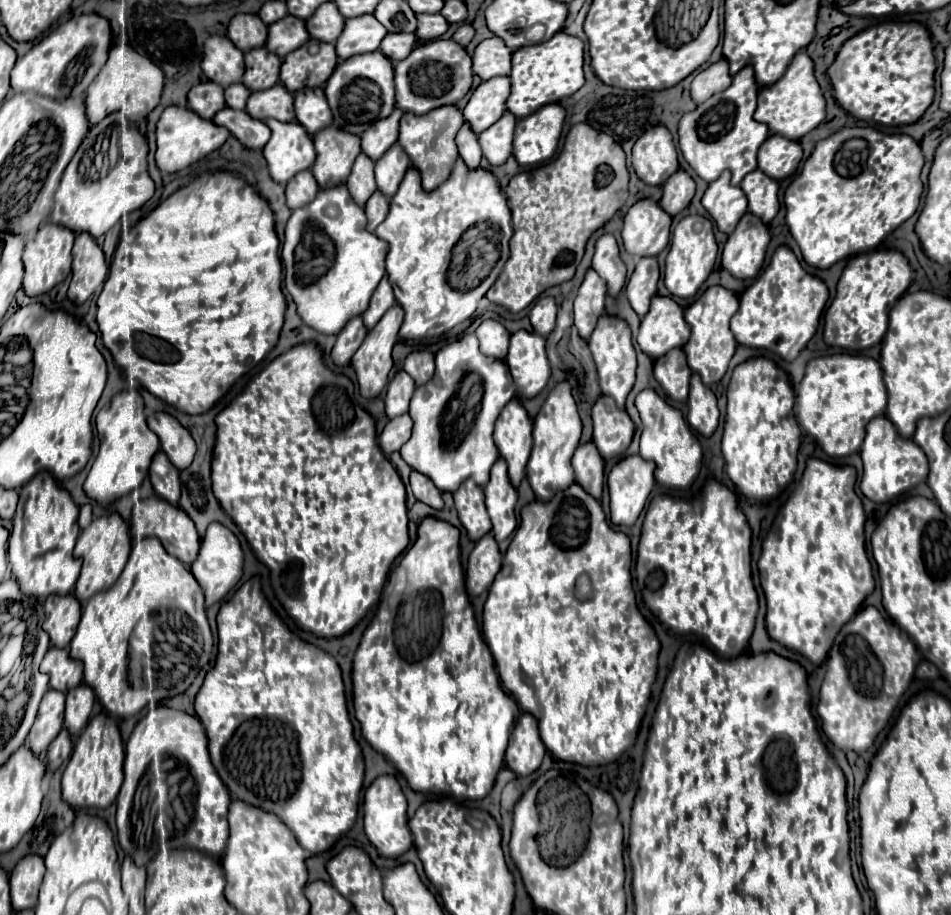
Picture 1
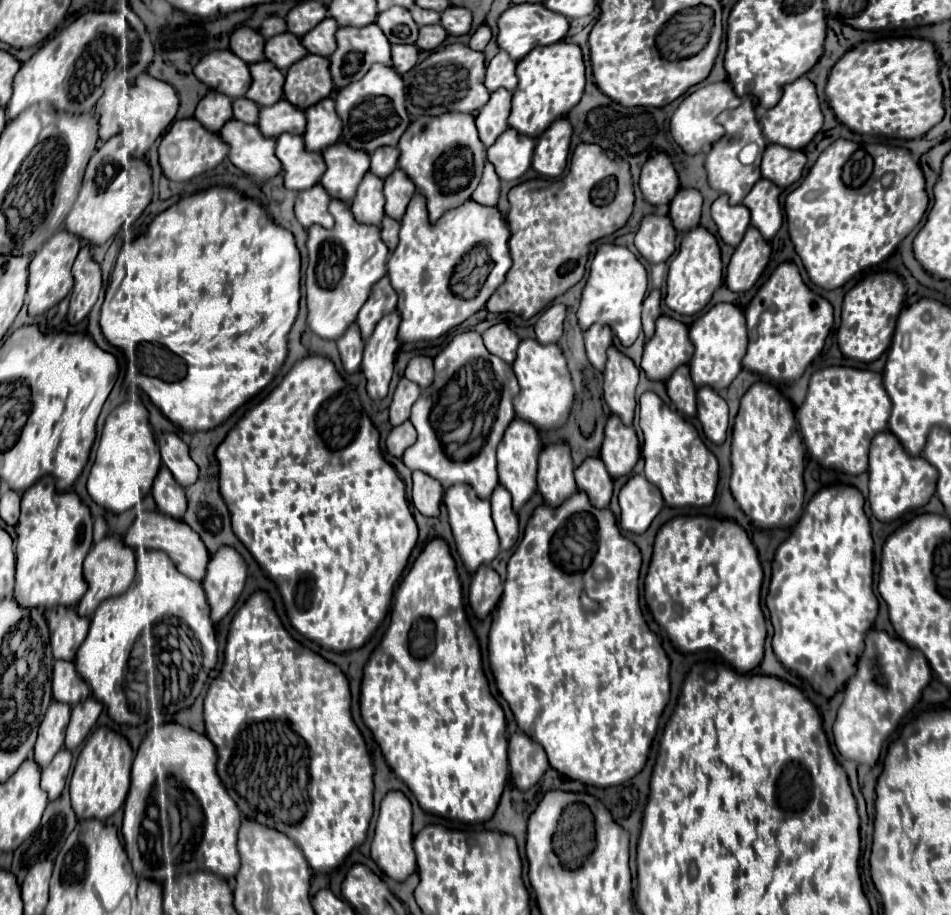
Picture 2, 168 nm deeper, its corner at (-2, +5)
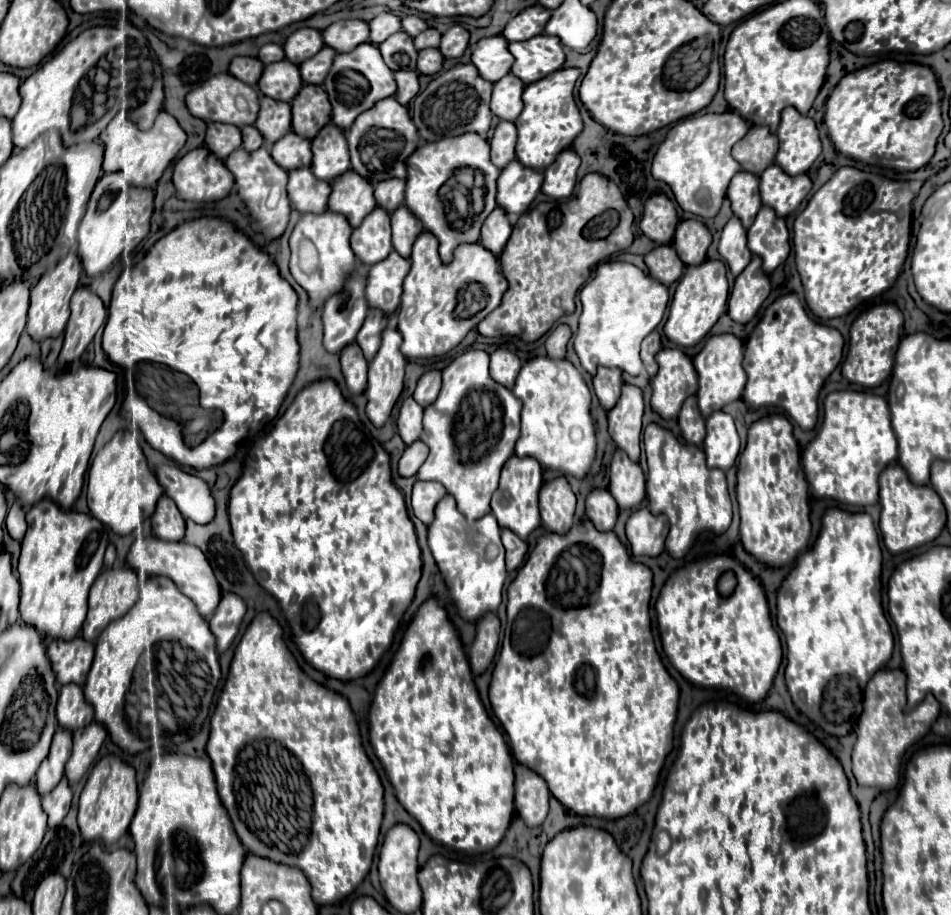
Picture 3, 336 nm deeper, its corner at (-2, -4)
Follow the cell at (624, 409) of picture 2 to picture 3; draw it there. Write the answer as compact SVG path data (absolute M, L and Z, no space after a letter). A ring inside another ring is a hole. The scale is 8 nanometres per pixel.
M622 383L622 395L608 411L608 431L616 445L632 457L640 459L640 431L642 431L642 389L630 383Z

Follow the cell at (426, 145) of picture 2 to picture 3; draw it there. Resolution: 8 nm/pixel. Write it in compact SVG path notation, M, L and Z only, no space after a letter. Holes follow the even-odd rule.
M462 133L440 141L424 141L406 161L406 205L428 231L440 241L442 261L452 259L452 249L464 241L480 237L484 215L496 205L498 167L490 161L490 143L478 133ZM470 159L480 159L480 169L470 167Z

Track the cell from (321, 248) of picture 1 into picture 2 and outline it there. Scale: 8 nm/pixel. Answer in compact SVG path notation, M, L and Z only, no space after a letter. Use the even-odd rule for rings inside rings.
M332 200L330 212L336 220L332 230L314 226L308 230L308 326L314 334L326 340L338 340L356 320L360 308L368 300L372 286L384 276L388 248L380 240L376 226L358 224L344 202Z

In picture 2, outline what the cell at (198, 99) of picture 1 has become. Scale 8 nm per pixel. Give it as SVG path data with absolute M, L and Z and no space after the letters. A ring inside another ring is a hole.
M208 92L206 98L200 100L194 118L200 120L204 128L218 134L220 128L232 120L232 100L220 92Z

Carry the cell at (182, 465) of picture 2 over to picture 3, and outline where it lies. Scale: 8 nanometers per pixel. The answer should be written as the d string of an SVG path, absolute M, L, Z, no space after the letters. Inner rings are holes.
M172 463L158 465L154 473L160 485L164 487L166 495L174 499L174 503L178 505L180 513L186 519L200 521L200 523L212 521L214 501L206 481L182 471L178 465Z

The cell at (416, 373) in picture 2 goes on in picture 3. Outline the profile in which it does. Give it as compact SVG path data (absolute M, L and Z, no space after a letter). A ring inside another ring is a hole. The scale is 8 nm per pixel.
M428 371L424 373L420 379L418 379L418 385L414 389L414 399L426 407L430 405L438 393L440 393L440 385L442 385L442 377L440 377L440 371Z

